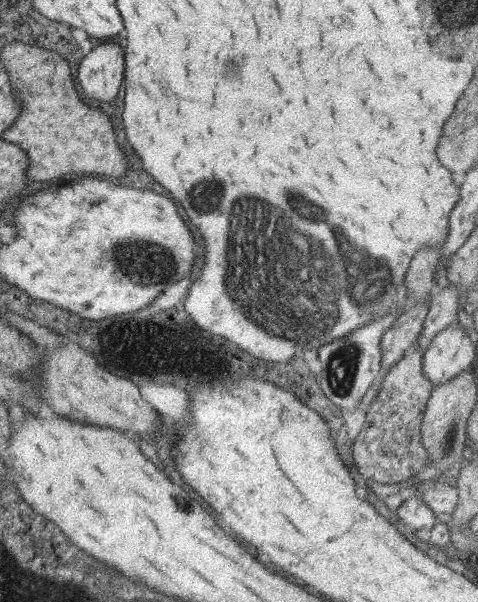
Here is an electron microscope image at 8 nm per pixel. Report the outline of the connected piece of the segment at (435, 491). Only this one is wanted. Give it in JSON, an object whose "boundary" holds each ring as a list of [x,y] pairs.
{"boundary":[[[417,477],[413,481],[407,482],[404,486],[411,484],[418,488],[419,502],[423,502],[427,507],[438,514],[450,514],[458,504],[458,488],[447,484],[434,484],[432,480]]]}

